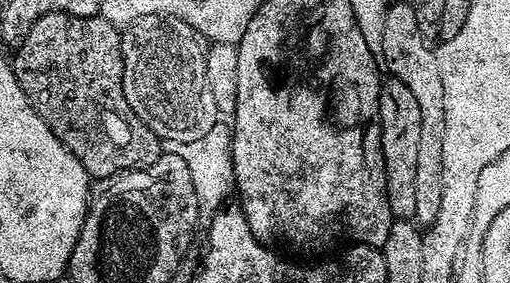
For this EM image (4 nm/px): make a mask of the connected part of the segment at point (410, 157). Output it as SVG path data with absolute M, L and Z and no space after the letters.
M386 78L379 89L379 123L382 125L381 145L385 161L385 181L391 213L395 219L411 219L421 205L416 200L417 149L421 134L421 109L414 94L401 81Z

